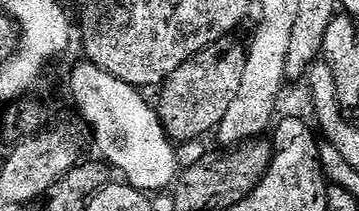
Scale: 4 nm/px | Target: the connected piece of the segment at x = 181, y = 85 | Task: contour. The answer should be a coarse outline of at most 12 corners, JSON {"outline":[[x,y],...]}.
{"outline":[[221,38],[157,91],[171,142],[217,131],[240,88],[247,43]]}

